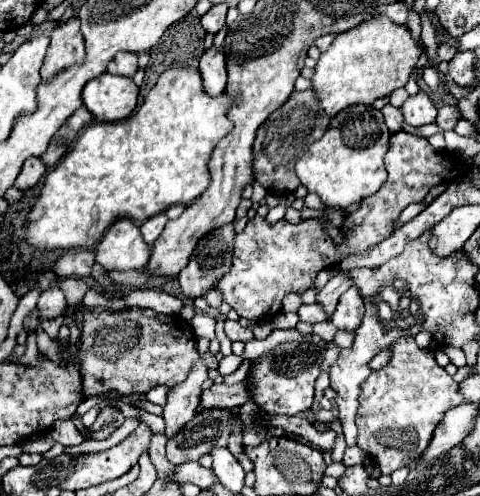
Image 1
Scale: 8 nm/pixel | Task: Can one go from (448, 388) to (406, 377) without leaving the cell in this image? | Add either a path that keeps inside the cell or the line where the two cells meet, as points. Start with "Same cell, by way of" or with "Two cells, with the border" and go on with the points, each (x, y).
Same cell, by way of (427, 384)

